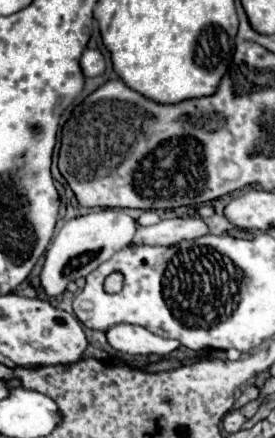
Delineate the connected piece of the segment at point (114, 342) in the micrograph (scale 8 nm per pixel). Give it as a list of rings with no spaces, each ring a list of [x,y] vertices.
[[[118,324],[112,326],[106,332],[108,344],[114,350],[120,350],[124,354],[170,354],[180,346],[178,340],[172,338],[162,338],[158,334],[152,334],[150,330],[142,326],[132,326],[132,324]]]

